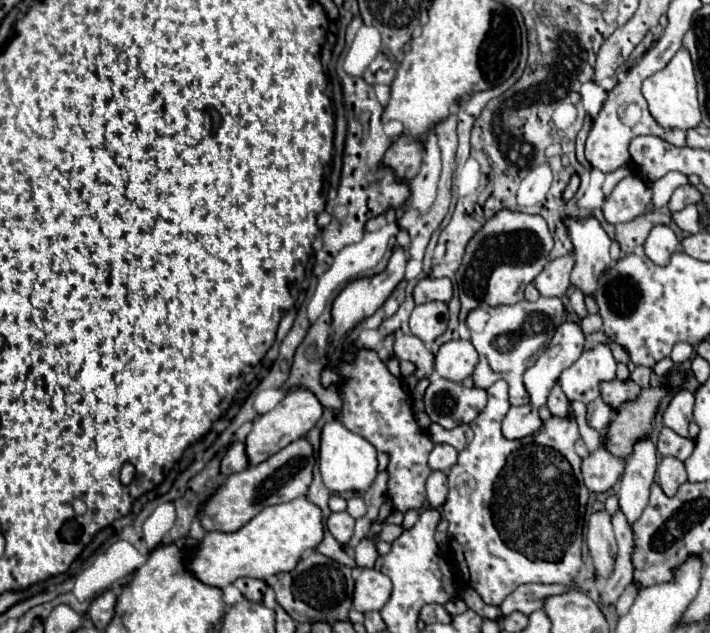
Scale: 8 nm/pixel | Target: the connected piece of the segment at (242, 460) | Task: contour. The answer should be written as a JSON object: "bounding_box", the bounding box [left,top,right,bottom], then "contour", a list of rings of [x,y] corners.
{"bounding_box":[222,442,250,476],"contour":[[[234,442],[230,446],[230,450],[226,452],[226,456],[222,458],[222,474],[224,476],[230,476],[234,472],[242,472],[244,468],[248,468],[250,462],[248,462],[248,456],[246,456],[246,446],[244,442]]]}

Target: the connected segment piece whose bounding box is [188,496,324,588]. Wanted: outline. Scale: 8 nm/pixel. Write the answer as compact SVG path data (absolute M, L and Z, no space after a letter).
M300 496L296 500L264 508L236 532L206 532L206 536L192 548L188 568L204 584L218 588L226 588L240 576L264 580L266 576L296 568L302 552L316 548L322 538L322 510L306 496Z

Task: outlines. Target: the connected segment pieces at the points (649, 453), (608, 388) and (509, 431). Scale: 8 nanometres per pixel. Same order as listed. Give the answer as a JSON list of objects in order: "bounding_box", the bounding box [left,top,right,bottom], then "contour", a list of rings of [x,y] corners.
[{"bounding_box":[618,440,656,524],"contour":[[[652,440],[636,444],[634,452],[626,458],[626,470],[620,478],[618,504],[628,524],[634,524],[648,504],[650,486],[656,474],[656,446]]]},{"bounding_box":[600,380,642,408],"contour":[[[608,380],[600,384],[600,396],[606,406],[620,408],[626,402],[636,400],[636,396],[642,392],[642,388],[632,380]]]},{"bounding_box":[502,404,542,440],"contour":[[[530,404],[512,406],[502,422],[502,434],[508,440],[518,440],[524,436],[532,436],[542,426],[538,410]]]}]

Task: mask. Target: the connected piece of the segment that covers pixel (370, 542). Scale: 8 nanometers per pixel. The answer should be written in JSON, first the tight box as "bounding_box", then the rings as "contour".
{"bounding_box":[356,538,380,568],"contour":[[[362,538],[360,544],[356,546],[356,564],[360,568],[372,568],[378,556],[380,554],[376,550],[376,540],[374,538]]]}

